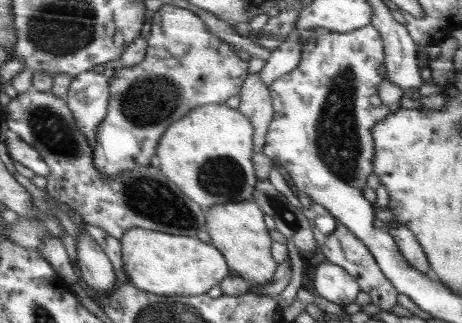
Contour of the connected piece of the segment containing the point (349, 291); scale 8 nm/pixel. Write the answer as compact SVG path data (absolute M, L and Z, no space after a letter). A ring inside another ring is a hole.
M322 262L314 272L314 284L316 292L340 307L354 302L358 292L361 291L360 284L345 269L337 263Z

